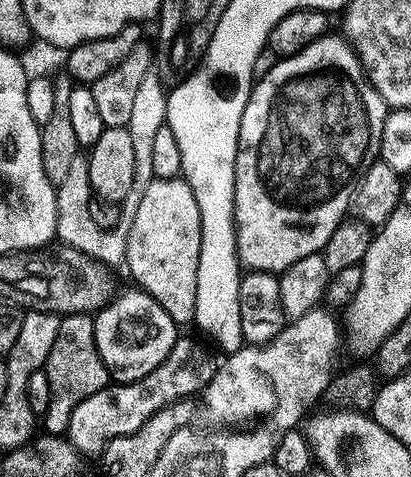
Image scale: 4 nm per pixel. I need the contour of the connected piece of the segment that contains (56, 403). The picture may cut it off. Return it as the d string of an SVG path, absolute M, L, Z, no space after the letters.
M70 313L60 316L58 335L54 337L54 346L46 358L43 369L50 382L50 406L42 417L42 428L45 433L63 437L68 430L70 414L78 402L86 402L90 394L108 387L110 377L108 367L98 354L98 342L94 342L94 319L89 313Z

